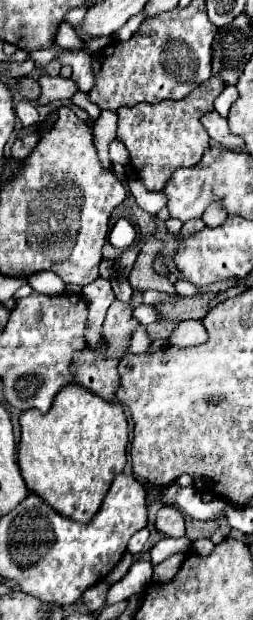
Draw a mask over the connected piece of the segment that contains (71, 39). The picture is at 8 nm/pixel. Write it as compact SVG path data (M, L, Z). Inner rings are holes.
M61 23L57 29L55 42L60 47L67 47L67 49L83 49L85 43L77 37L75 29L69 23ZM59 41L63 41L63 46L59 45Z

